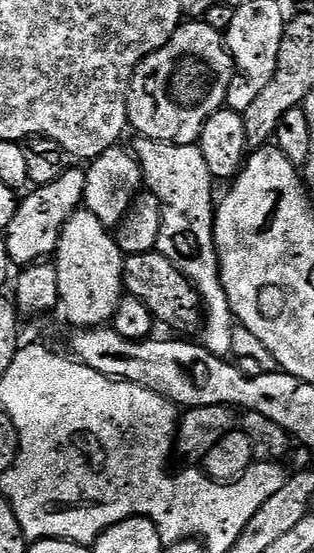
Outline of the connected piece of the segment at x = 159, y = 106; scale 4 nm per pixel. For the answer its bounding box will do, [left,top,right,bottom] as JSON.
[127,20,236,146]

